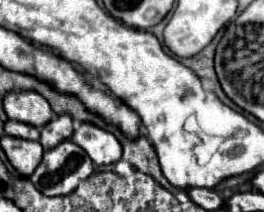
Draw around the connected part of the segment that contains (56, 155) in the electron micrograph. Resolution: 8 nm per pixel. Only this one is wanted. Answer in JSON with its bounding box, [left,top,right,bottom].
[29,140,91,196]

